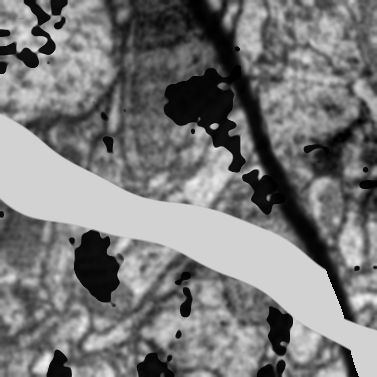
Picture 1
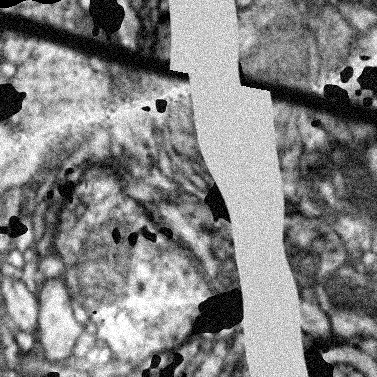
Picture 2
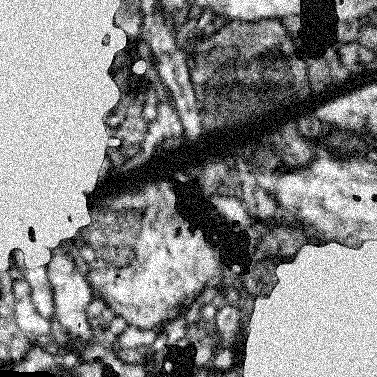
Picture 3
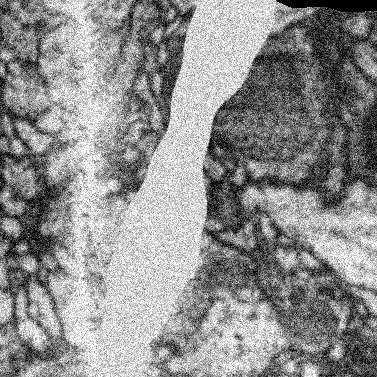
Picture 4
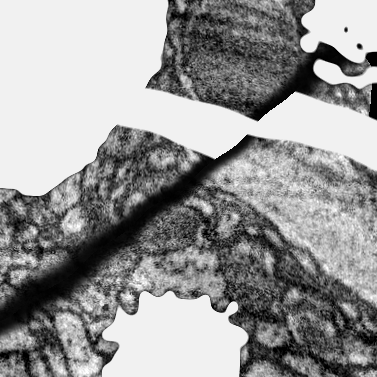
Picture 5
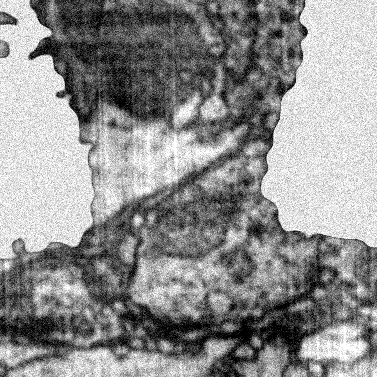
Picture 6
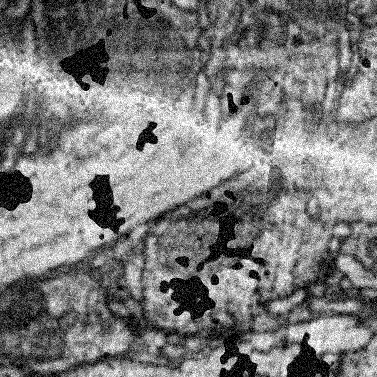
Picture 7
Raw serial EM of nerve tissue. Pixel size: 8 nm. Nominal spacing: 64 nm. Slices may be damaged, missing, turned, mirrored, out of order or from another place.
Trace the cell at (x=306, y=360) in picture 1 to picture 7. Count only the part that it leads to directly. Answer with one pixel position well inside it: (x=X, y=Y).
(x=277, y=366)

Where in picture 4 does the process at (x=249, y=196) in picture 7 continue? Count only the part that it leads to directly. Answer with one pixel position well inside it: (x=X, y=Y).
(x=210, y=322)

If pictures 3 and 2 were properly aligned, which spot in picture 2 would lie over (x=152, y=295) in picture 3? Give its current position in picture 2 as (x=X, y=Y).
(x=147, y=323)

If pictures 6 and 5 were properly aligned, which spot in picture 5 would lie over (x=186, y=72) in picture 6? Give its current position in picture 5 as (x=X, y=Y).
(x=207, y=69)

